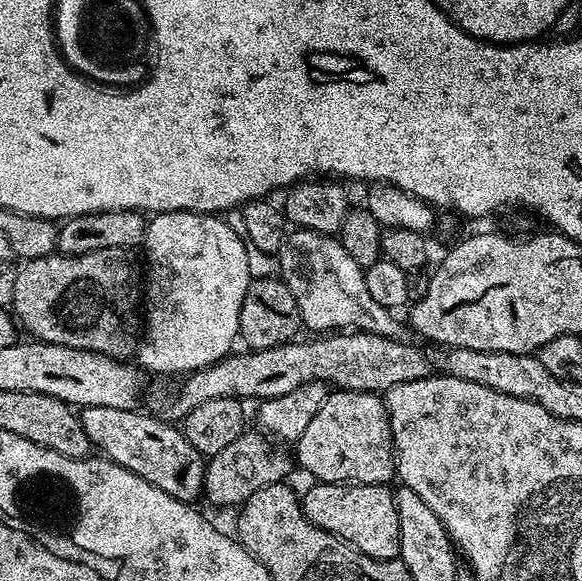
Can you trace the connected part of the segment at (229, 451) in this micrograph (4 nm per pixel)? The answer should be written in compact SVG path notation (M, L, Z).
M244 431L242 436L229 442L225 450L221 450L206 461L207 473L203 479L203 496L209 503L216 504L219 508L233 507L234 509L236 506L243 505L249 498L249 494L257 494L261 486L278 484L288 479L291 464L293 468L292 457L288 453L287 457L281 449L274 448L270 444L272 441L266 435L255 432Z

